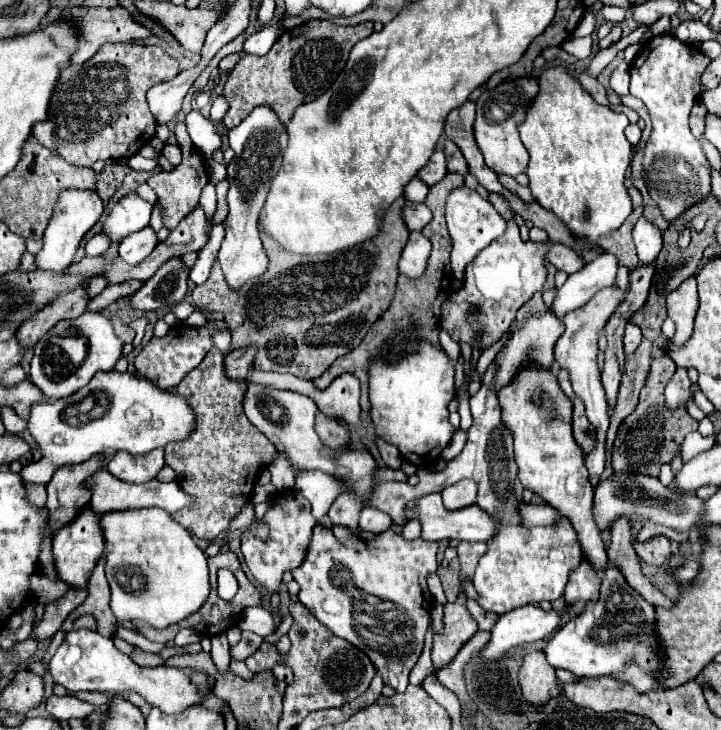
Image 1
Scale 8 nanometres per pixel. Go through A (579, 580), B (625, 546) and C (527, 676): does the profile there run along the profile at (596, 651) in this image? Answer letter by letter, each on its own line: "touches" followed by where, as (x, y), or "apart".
A: touches (598, 589)
B: touches (630, 584)
C: touches (546, 660)

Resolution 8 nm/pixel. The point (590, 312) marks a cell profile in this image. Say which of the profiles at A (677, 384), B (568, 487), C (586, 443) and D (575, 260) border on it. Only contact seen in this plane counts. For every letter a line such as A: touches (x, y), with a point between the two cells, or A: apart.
A: apart
B: touches (587, 472)
C: touches (589, 422)
D: apart

